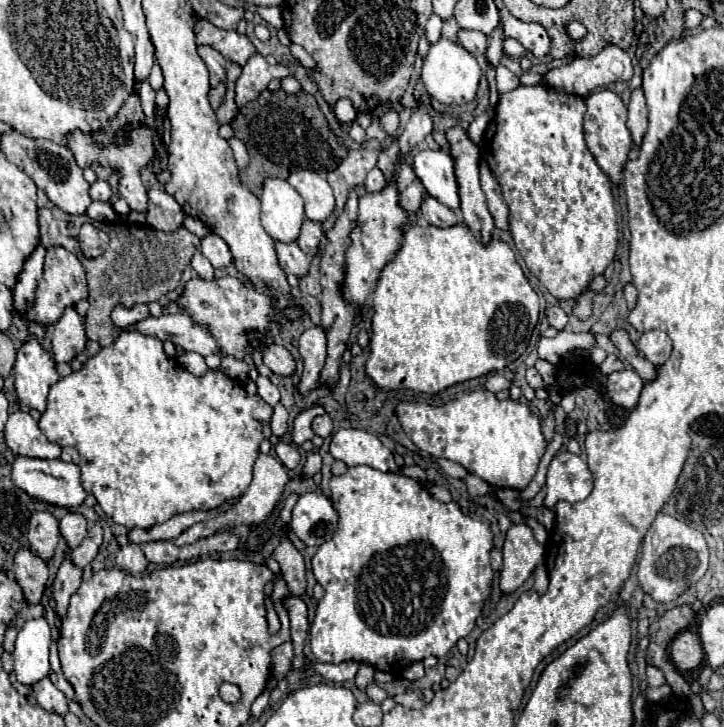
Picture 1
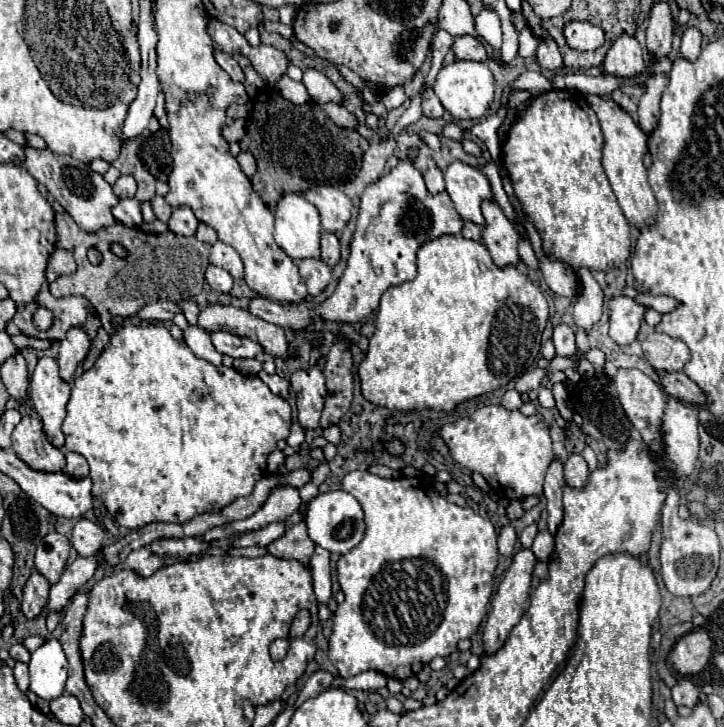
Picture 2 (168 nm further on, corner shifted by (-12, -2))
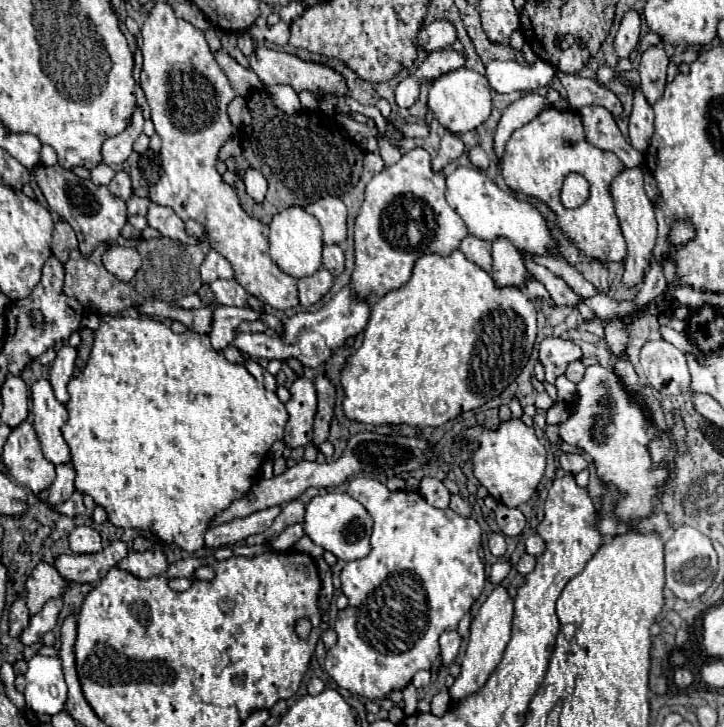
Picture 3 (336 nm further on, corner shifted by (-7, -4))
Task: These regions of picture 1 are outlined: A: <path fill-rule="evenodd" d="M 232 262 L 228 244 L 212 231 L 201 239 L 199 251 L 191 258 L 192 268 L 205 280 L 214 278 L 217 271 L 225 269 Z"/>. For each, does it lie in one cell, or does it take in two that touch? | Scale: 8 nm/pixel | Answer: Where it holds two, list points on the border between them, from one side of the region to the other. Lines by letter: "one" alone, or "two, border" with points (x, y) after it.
A: two, border (199, 251), (208, 260), (217, 270)

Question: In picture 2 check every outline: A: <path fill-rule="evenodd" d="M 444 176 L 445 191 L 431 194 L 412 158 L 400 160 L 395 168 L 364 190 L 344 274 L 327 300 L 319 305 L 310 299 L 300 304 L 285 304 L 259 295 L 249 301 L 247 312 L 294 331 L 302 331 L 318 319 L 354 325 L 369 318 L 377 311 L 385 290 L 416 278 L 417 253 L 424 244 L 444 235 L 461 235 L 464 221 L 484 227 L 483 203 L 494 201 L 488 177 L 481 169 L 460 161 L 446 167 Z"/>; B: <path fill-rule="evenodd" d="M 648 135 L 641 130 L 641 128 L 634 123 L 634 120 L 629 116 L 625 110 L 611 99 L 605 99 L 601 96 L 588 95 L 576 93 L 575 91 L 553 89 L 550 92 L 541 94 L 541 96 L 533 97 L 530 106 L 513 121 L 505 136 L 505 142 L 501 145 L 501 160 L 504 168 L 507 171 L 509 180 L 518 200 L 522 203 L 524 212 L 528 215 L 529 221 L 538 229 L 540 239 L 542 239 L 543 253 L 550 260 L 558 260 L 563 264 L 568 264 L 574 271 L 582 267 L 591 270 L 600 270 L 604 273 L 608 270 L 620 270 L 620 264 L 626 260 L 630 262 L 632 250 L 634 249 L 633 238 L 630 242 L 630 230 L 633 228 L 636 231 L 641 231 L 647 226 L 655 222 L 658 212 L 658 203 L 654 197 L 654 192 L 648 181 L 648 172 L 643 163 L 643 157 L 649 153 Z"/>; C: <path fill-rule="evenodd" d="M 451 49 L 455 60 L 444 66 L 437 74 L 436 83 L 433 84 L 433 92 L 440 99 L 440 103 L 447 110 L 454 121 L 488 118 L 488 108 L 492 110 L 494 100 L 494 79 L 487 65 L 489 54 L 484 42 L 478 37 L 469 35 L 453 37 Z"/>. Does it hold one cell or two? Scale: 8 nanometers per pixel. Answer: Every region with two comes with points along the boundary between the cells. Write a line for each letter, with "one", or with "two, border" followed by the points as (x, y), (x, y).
A: two, border (444, 191), (448, 194), (455, 207), (455, 211), (463, 221)
B: two, border (586, 97), (603, 135), (602, 166), (605, 176), (632, 228)
C: two, border (455, 60), (469, 59), (486, 63)

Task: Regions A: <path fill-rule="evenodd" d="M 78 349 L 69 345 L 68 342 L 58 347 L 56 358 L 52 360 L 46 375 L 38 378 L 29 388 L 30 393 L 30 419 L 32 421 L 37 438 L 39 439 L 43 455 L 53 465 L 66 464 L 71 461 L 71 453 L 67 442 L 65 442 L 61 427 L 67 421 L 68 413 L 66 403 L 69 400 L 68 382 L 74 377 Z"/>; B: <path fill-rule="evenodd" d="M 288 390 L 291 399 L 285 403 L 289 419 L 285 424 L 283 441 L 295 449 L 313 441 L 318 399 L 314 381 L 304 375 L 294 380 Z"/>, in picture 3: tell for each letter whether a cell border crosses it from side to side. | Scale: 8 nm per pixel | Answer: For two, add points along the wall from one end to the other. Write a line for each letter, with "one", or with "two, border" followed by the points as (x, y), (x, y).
A: two, border (46, 374), (54, 395), (65, 405)
B: one

